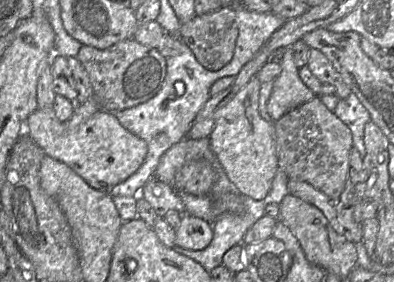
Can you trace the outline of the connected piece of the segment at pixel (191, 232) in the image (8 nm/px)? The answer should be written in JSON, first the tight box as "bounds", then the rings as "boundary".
{"bounds":[175,214,213,250],"boundary":[[[183,214],[180,225],[175,229],[175,244],[188,250],[203,250],[213,239],[213,223],[189,214]]]}

